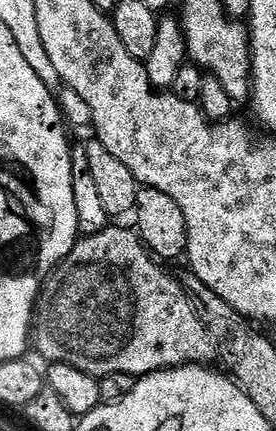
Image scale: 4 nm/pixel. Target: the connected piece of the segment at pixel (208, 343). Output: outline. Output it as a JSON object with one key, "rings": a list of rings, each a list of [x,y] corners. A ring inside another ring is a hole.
{"rings":[[[109,227],[89,237],[81,236],[77,240],[76,246],[70,251],[70,255],[66,255],[66,259],[61,261],[48,274],[41,288],[40,297],[36,301],[32,336],[30,338],[34,349],[37,349],[45,357],[45,362],[66,363],[70,367],[78,367],[78,371],[86,371],[86,375],[97,379],[106,375],[130,375],[139,379],[163,369],[177,369],[179,365],[208,365],[212,363],[215,357],[217,360],[218,346],[216,342],[208,334],[208,329],[202,323],[202,319],[198,319],[198,315],[194,311],[194,307],[190,303],[186,291],[181,287],[179,280],[175,276],[172,278],[163,268],[167,269],[148,252],[148,246],[141,241],[139,232],[135,228],[115,229],[115,227]]]}

